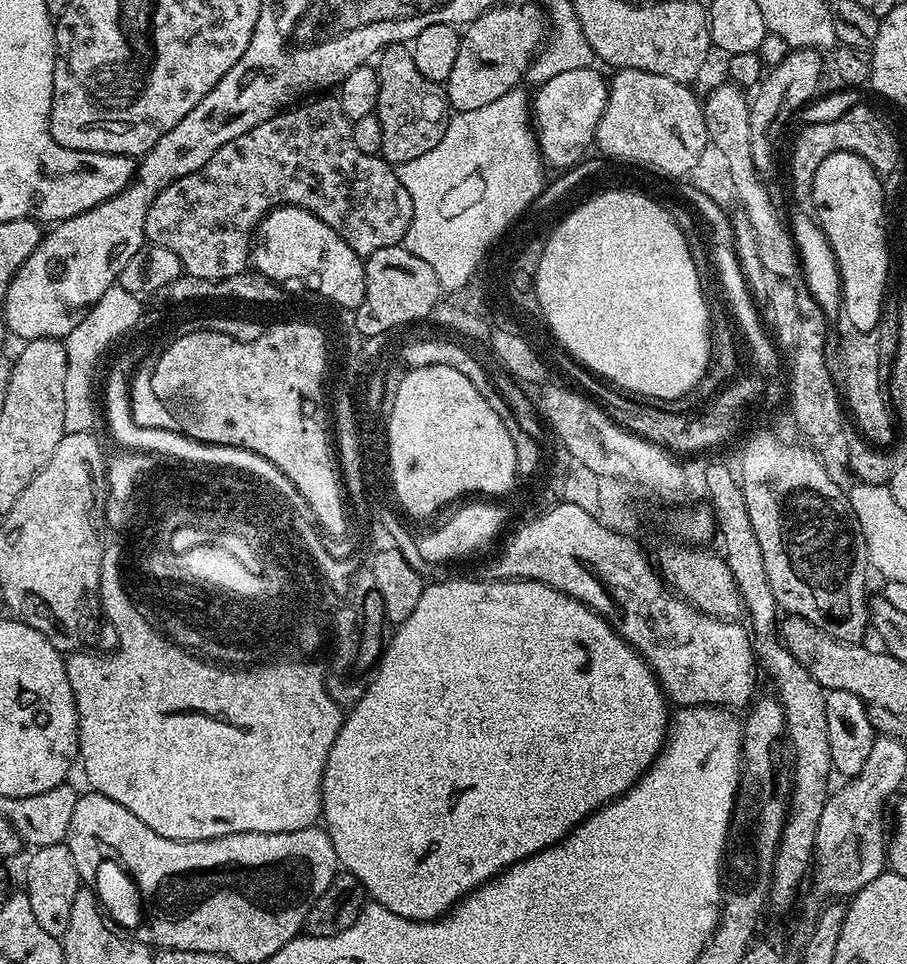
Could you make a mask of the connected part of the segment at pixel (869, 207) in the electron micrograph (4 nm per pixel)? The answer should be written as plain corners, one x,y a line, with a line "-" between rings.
835,152
830,158
822,158
818,170
814,170
811,207
816,208
814,219
830,242
836,265
840,271
840,295
842,316
855,327
873,329
882,315
886,301
884,291
888,288
888,228
884,225
884,188
881,177
862,158
853,152

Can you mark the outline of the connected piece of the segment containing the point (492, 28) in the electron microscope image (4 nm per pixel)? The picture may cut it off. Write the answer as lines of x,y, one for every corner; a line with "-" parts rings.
539,3
532,4
508,4
497,6
483,12
477,20
472,21
463,29
458,46
458,58
454,67
450,70
450,78
446,81
448,102
453,113
466,110
478,110
481,106
490,106
490,102
498,102
502,94
513,91
519,80
525,79
526,73
537,52
545,43
550,32
550,21
545,9

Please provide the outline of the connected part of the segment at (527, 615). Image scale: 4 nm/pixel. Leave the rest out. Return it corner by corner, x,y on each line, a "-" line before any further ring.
477,578
477,580
444,580
444,581
442,581
442,582
441,582
441,584
432,584
432,583
429,583
429,584
428,584
428,585
427,585
427,587
425,587
425,590
424,590
424,593
423,593
423,594
422,594
422,598
418,598
418,606
414,606
414,610
413,610
413,611
412,611
412,613
410,613
410,618
406,618
406,622
402,622
402,623
401,623
401,624
399,624
399,626
398,626
398,627
397,627
397,628
396,628
396,629
395,629
395,631
393,631
393,632
396,632
396,633
394,633
394,634
393,634
393,636
392,636
392,633
391,633
391,636
390,636
390,639
389,639
389,640
388,640
388,641
387,641
387,644
386,644
386,647
385,647
385,648
384,648
384,649
383,649
383,655
382,655
382,656
381,656
381,657
380,657
380,659
379,659
379,661
378,661
378,663
377,663
377,664
376,664
376,665
375,665
375,668
374,668
374,673
375,673
375,672
376,672
376,677
374,677
374,678
373,678
373,680
372,680
372,681
370,681
370,682
369,682
369,684
368,684
368,689
366,689
366,690
365,690
365,692
364,692
364,693
362,693
362,694
361,694
361,696
360,696
360,701
358,701
358,702
357,702
357,704
356,704
356,705
354,705
354,706
353,706
353,708
352,708
352,709
350,709
350,710
349,710
349,709
347,709
347,712
346,712
346,715
345,715
345,718
344,718
344,722
343,722
343,724
341,724
341,726
340,726
340,729
339,729
339,730
338,730
338,736
337,736
337,737
336,737
336,738
334,738
334,744
333,744
333,745
332,745
332,746
330,746
330,754
329,754
329,755
328,755
328,757
327,757
327,758
326,758
326,762
325,762
325,763
324,763
324,777
323,777
323,778
322,778
322,786
321,786
321,787
320,787
320,806
321,806
321,809
322,809
322,827
323,827
323,829
324,829
324,831
325,831
325,832
327,832
327,834
328,834
328,837
329,837
329,838
330,838
330,842
331,842
331,843
332,843
332,845
333,845
333,846
334,846
334,854
335,854
335,855
336,855
336,859
337,859
337,861
338,861
338,864
339,864
339,867
340,867
340,868
341,868
341,869
343,869
343,871
345,871
345,872
349,872
349,873
350,873
350,874
354,874
354,878
358,878
358,879
359,879
359,880
360,880
360,885
361,885
361,886
363,886
363,887
364,887
364,890
365,890
365,893
367,893
367,895
368,895
368,896
369,896
369,897
371,897
371,899
372,899
372,900
373,900
373,901
375,901
375,903
378,903
378,904
381,904
381,905
382,905
382,906
386,906
386,910
394,910
394,914
398,914
398,915
399,915
399,916
401,916
401,917
402,917
402,918
410,918
410,919
411,919
411,920
439,920
439,919
440,919
440,917
441,917
441,916
443,916
443,915
444,915
444,913
446,913
446,912
449,912
449,910
450,910
450,909
452,909
452,908
453,908
453,906
455,906
455,905
456,905
456,904
458,904
458,903
460,903
460,901
461,901
461,900
463,900
463,899
464,899
464,897
465,897
465,896
467,896
467,895
468,895
468,893
469,893
469,892
473,892
473,891
474,891
474,890
475,890
475,888
477,888
477,886
478,886
478,885
480,885
480,884
484,884
484,883
485,883
485,882
486,882
486,881
488,881
488,880
491,880
491,879
492,879
492,877
493,877
493,876
497,876
497,874
499,874
499,872
503,872
503,871
504,871
504,869
506,869
506,868
509,868
509,867
510,867
510,865
512,865
512,864
516,864
516,863
517,863
517,862
519,862
519,860
525,860
525,859
526,859
526,858
530,858
530,857
531,857
531,856
533,856
533,855
534,855
534,854
538,854
538,853
539,853
539,852
541,852
541,850
543,850
543,849
544,849
544,848
549,848
549,846
551,846
551,844
557,844
557,842
558,842
558,841
560,841
560,840
563,840
563,839
564,839
564,837
565,837
565,836
567,836
567,835
568,835
568,833
569,833
569,832
571,832
571,831
572,831
572,829
574,829
574,828
576,828
576,827
578,827
578,825
579,825
579,824
580,824
580,823
581,823
581,822
583,822
583,820
584,820
584,819
586,819
586,818
587,818
587,817
588,817
588,816
589,816
589,815
590,815
590,814
591,814
591,812
597,812
597,811
598,811
598,810
599,810
599,809
600,809
600,807
602,807
602,805
604,805
604,804
609,804
609,803
610,803
610,802
611,802
611,800
616,800
616,799
618,799
618,798
619,798
619,797
620,797
620,795
621,795
621,794
622,794
622,793
624,793
624,792
625,792
625,791
626,791
626,790
627,790
627,788
628,788
628,787
629,787
629,786
630,786
630,785
631,785
631,784
634,784
634,783
635,783
635,782
636,782
636,780
637,780
637,779
638,779
638,778
639,778
639,776
640,776
640,775
642,775
642,774
643,774
643,772
645,772
645,770
647,770
647,768
648,768
648,767
649,767
649,766
651,766
651,764
652,764
652,763
654,763
654,762
655,762
655,760
656,760
656,755
658,755
658,754
659,754
659,752
660,752
660,750
661,750
661,748
663,748
663,747
664,747
664,742
665,742
665,739
666,739
666,737
667,737
667,734
668,734
668,725
669,725
669,723
670,723
670,704
669,704
669,701
668,701
668,700
667,700
667,699
666,699
666,697
665,697
665,694
664,694
664,692
663,692
663,691
662,691
662,689
660,689
660,683
658,683
658,682
657,682
657,680
656,680
656,676
655,676
655,674
654,674
654,673
652,673
652,668
651,668
651,666
650,666
650,665
649,665
649,664
647,664
647,662
646,662
646,661
645,661
645,660
643,660
643,658
641,658
641,656
640,656
640,655
639,655
639,654
638,654
638,653
637,653
637,652
636,652
636,651
634,651
634,650
633,650
633,649
632,649
632,648
631,648
631,647
630,647
630,645
629,645
629,644
628,644
628,643
626,643
626,641
624,641
624,639
623,639
623,638
622,638
622,637
620,637
620,633
619,633
619,632
617,632
617,631
616,631
616,629
615,629
615,628
613,628
613,627
612,627
612,625
611,625
611,623
609,623
609,621
607,621
607,620
604,620
604,619
603,619
603,618
602,618
602,617
601,617
601,616
600,616
600,615
598,615
598,613
596,613
596,611
595,611
595,610
594,610
594,609
593,609
593,608
588,608
588,607
586,607
586,606
585,606
585,604
583,604
583,603
582,603
582,602
581,602
581,601
580,601
580,600
576,600
576,599
574,599
574,598
573,598
573,596
567,596
567,595
566,595
566,593
564,593
564,592
559,592
559,591
558,591
558,590
554,590
554,589
553,589
553,588
551,588
551,587
550,587
550,586
546,586
546,585
545,585
545,584
543,584
543,583
542,583
542,582
541,582
541,581
540,581
540,580
486,580
486,579
483,579
483,578

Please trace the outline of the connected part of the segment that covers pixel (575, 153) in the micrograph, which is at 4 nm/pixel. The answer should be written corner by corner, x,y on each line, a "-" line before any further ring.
596,66
566,70
566,74
554,74
554,78
535,89
530,115
545,165
567,170
581,163
583,152
593,147
596,127
608,101
608,80
599,70

